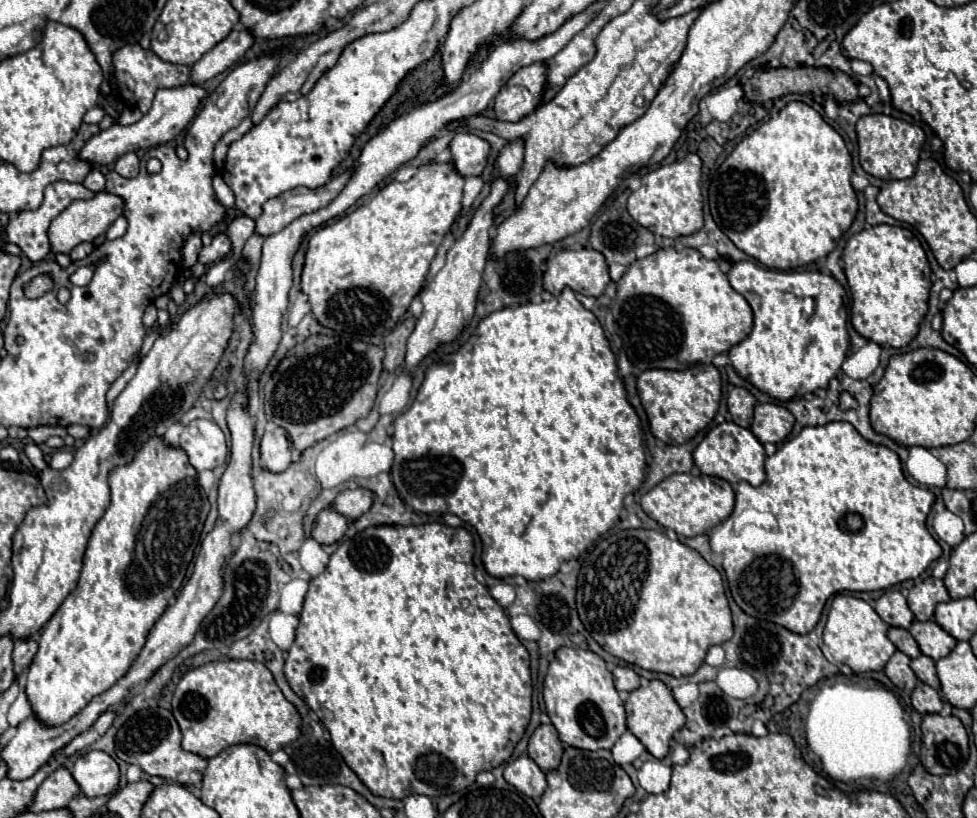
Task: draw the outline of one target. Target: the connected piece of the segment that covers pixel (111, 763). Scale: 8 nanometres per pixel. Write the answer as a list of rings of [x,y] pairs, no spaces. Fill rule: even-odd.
[[[89,751],[75,761],[71,775],[83,795],[109,795],[119,785],[119,763],[105,751]]]

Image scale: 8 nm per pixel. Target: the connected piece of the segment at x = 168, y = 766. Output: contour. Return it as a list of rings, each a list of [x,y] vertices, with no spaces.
[[[161,707],[139,711],[117,731],[117,759],[139,765],[149,775],[159,775],[179,785],[193,787],[201,787],[201,779],[207,767],[207,759],[181,747],[181,731],[173,713]]]

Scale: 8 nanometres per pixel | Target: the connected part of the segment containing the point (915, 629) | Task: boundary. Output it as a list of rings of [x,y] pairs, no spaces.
[[[913,621],[909,633],[919,643],[921,653],[929,655],[935,661],[949,655],[949,651],[957,645],[957,639],[943,631],[935,621]]]

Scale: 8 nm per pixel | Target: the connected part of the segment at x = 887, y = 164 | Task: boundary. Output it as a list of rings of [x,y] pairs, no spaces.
[[[863,115],[857,121],[857,139],[859,139],[859,163],[869,175],[885,181],[909,179],[915,175],[919,153],[925,143],[925,133],[921,127],[889,115]]]

